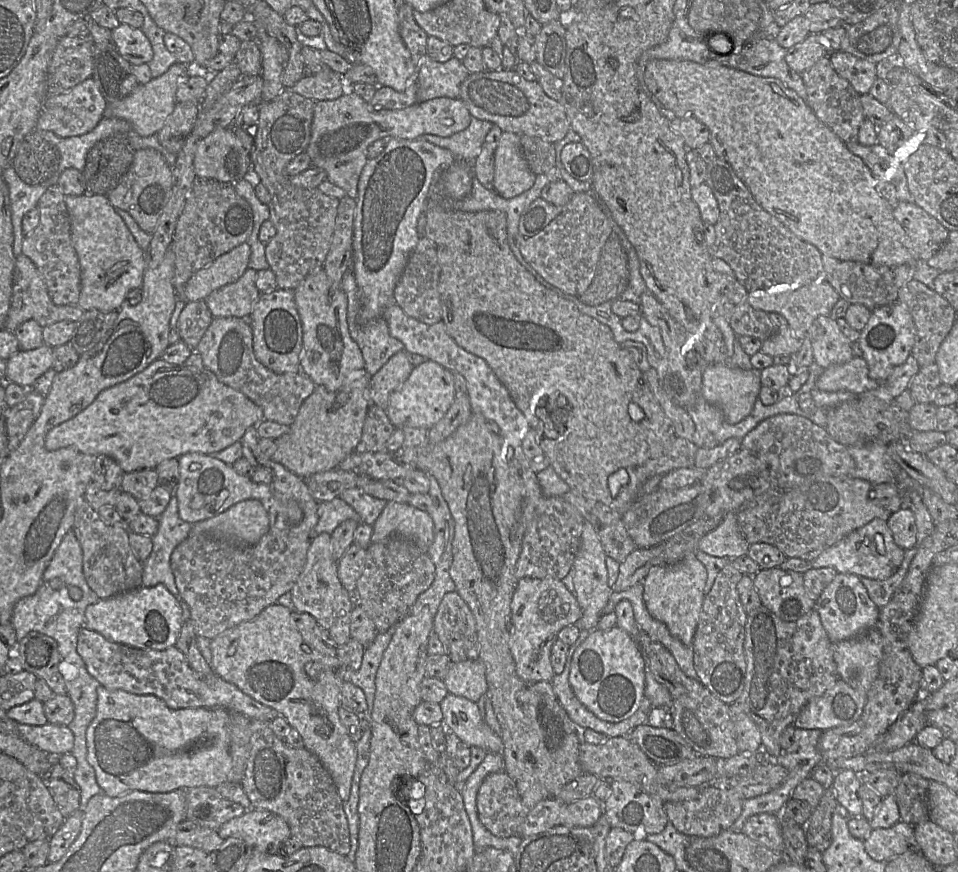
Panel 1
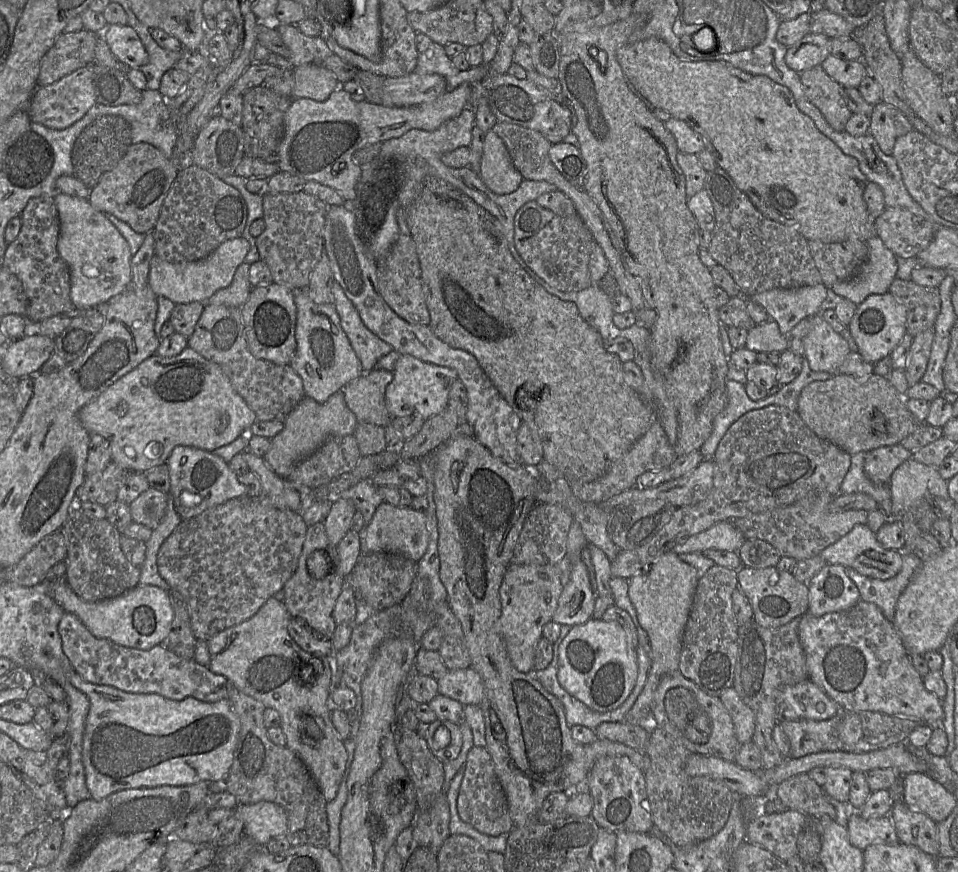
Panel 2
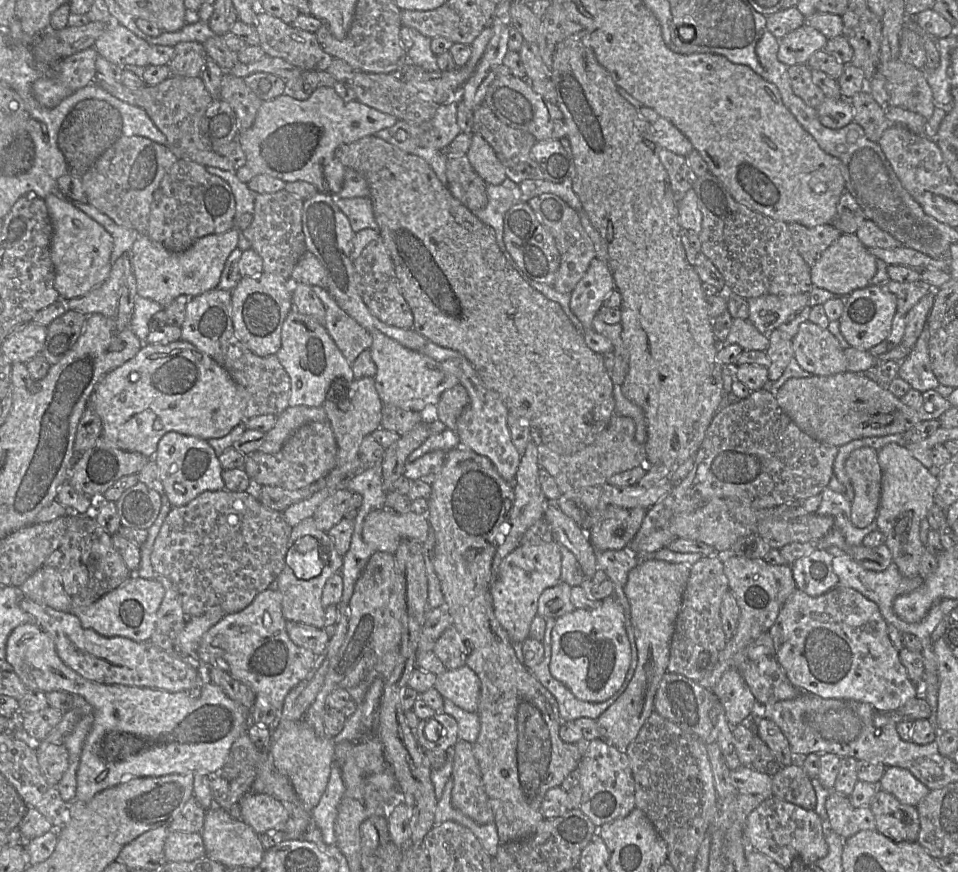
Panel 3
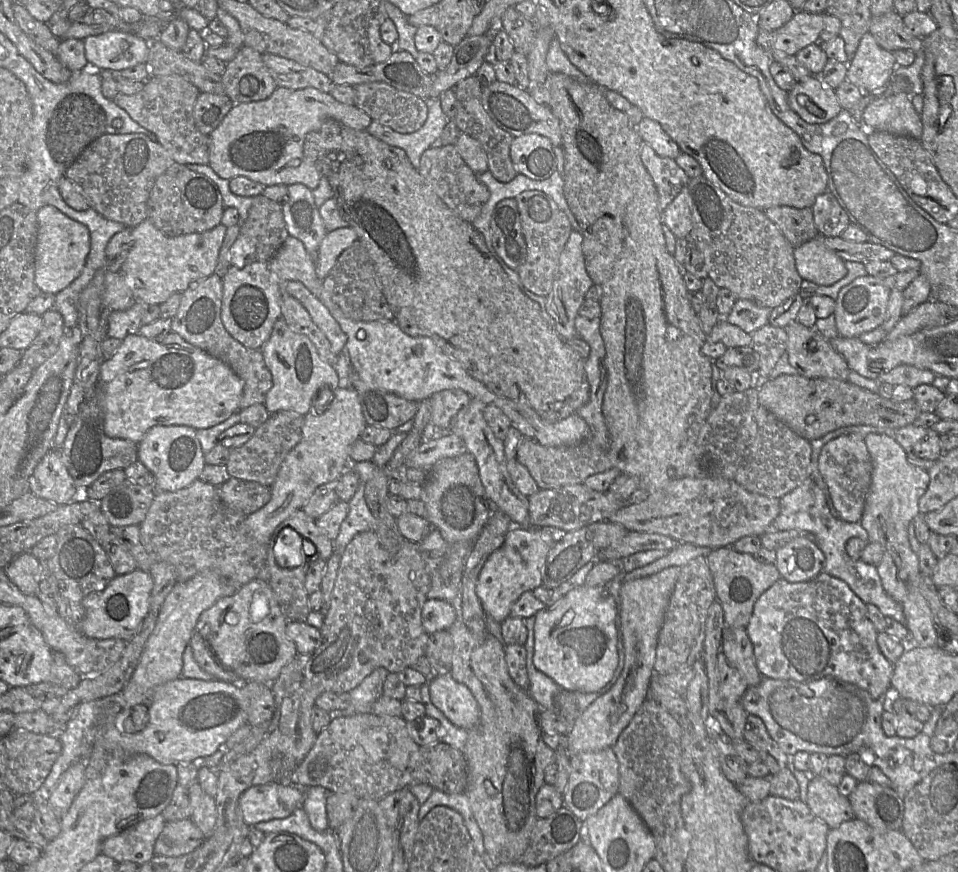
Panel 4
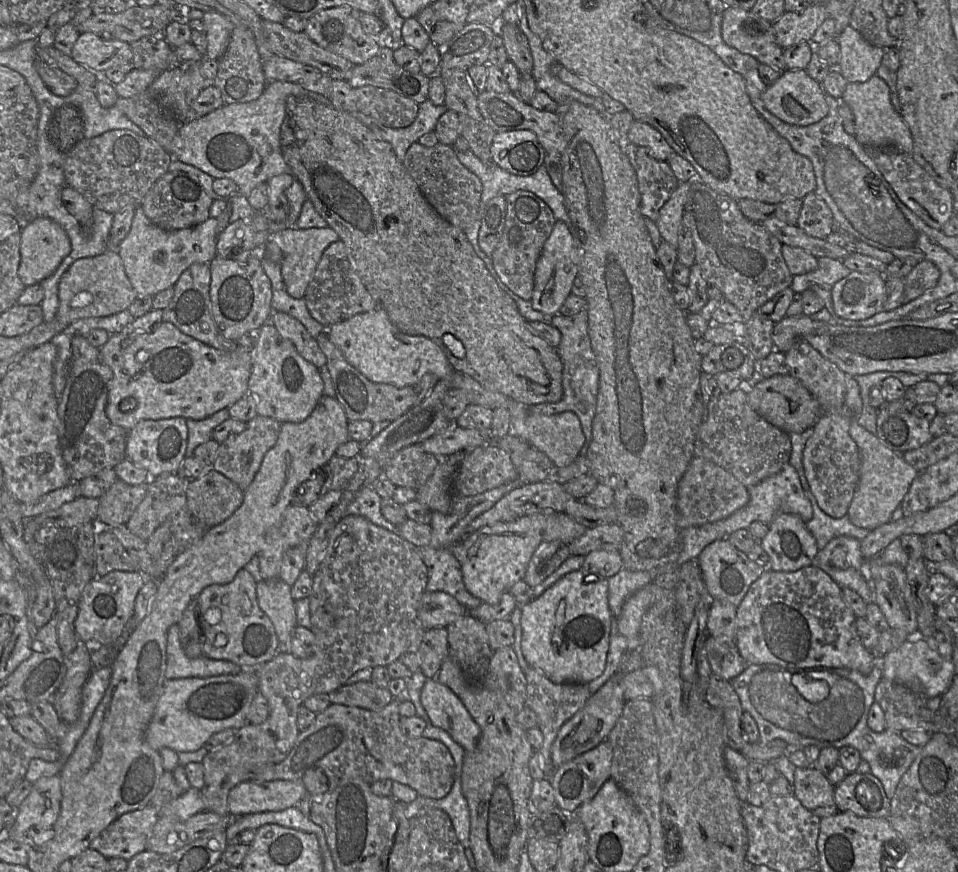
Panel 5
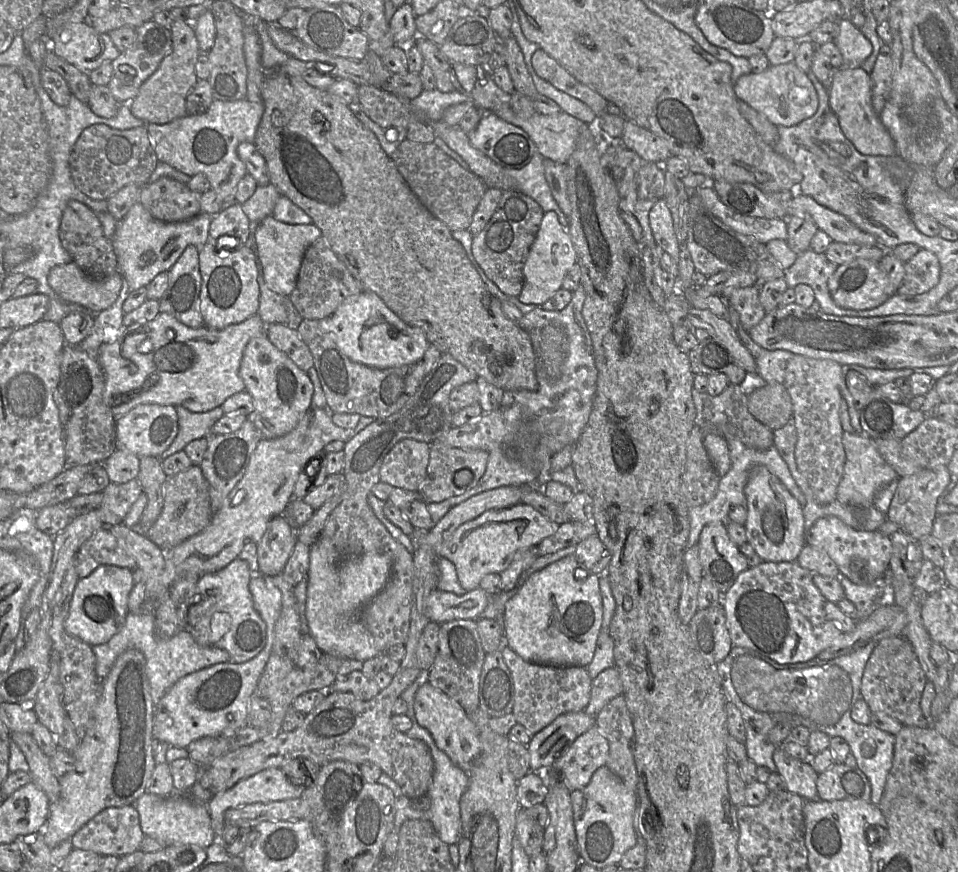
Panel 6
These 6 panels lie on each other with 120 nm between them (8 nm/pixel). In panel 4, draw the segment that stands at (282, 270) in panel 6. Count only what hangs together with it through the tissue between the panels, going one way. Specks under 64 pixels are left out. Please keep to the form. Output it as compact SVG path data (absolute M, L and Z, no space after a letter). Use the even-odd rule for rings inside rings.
M350 227L328 231L320 243L316 259L316 274L324 279L336 263L338 256L357 240L357 234Z

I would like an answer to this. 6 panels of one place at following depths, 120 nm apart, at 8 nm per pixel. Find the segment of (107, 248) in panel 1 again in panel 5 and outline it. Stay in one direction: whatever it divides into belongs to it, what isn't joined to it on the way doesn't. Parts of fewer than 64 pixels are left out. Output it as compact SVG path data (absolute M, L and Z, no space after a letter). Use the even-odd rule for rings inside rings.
M46 217L33 219L21 231L20 263L18 268L20 280L25 286L39 284L54 274L70 251L70 239L67 232L59 224Z

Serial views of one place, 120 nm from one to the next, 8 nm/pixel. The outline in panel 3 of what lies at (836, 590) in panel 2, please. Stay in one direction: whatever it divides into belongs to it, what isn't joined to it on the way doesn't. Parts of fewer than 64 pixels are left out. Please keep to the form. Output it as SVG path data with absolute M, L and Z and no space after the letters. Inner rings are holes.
M816 549L793 562L790 567L797 588L817 597L838 586L839 578L833 570L832 560L828 551Z

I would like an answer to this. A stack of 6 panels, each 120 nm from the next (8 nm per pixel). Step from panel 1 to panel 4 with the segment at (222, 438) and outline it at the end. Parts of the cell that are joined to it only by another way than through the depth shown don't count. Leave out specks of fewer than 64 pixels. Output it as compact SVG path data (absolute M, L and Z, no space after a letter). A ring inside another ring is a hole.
M171 331L158 342L140 334L129 334L122 339L115 353L100 366L99 386L104 411L105 433L138 444L153 426L189 426L211 428L240 410L243 382L223 361L188 343Z

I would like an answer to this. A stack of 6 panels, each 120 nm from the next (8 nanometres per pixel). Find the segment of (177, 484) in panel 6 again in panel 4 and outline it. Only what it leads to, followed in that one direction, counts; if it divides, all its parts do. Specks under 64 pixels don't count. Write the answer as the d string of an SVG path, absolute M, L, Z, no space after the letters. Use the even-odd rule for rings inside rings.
M233 477L218 486L217 491L225 505L245 515L259 510L271 499L269 486Z

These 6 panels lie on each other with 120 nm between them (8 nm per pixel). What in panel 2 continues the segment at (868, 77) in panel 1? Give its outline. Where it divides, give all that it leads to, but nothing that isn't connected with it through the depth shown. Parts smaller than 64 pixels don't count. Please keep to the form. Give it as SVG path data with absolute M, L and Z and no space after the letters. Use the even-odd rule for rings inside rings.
M831 54L821 66L833 80L845 88L858 88L862 79L869 75L862 60L843 60Z

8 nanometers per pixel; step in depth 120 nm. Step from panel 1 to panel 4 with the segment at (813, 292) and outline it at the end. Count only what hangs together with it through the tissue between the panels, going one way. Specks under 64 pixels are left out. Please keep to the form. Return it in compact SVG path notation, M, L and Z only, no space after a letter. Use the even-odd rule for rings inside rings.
M737 299L726 320L751 334L769 323L772 308L761 307L752 301Z

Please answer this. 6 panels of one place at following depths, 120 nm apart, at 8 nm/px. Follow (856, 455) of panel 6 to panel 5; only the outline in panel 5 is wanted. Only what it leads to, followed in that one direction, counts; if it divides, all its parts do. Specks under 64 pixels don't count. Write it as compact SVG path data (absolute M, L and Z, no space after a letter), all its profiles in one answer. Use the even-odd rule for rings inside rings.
M855 420L850 424L849 434L860 451L861 474L847 516L855 526L871 531L894 519L894 513L897 515L897 509L918 471L904 460L903 453L897 453L885 446L876 435Z

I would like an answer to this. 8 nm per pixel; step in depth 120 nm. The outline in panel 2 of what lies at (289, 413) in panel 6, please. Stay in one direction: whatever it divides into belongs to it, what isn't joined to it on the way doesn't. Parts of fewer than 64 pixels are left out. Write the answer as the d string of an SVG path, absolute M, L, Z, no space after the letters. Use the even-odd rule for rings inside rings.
M307 288L293 291L297 310L297 346L289 365L301 377L305 396L324 403L334 393L360 377L364 373L363 367L341 327L335 305L315 303Z

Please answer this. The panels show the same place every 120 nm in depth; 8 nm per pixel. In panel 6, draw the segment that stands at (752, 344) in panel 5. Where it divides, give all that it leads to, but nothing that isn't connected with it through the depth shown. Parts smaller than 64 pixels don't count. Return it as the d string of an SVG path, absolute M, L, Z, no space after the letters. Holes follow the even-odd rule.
M758 286L734 288L725 290L722 297L726 304L735 309L744 329L748 332L755 327L766 315L759 301Z

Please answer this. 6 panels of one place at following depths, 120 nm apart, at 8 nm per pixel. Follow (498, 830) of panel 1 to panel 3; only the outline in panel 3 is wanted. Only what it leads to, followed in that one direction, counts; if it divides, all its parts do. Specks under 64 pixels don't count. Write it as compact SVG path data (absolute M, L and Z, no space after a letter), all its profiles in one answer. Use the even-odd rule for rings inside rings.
M458 740L452 748L453 770L451 802L455 809L478 824L494 822L494 812L486 793L473 744Z

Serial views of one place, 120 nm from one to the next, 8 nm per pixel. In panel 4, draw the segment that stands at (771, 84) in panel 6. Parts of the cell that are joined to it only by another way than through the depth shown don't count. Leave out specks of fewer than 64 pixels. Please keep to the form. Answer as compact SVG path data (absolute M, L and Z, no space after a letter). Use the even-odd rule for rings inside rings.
M811 74L788 91L790 107L806 122L823 124L836 117L842 106L835 90Z

